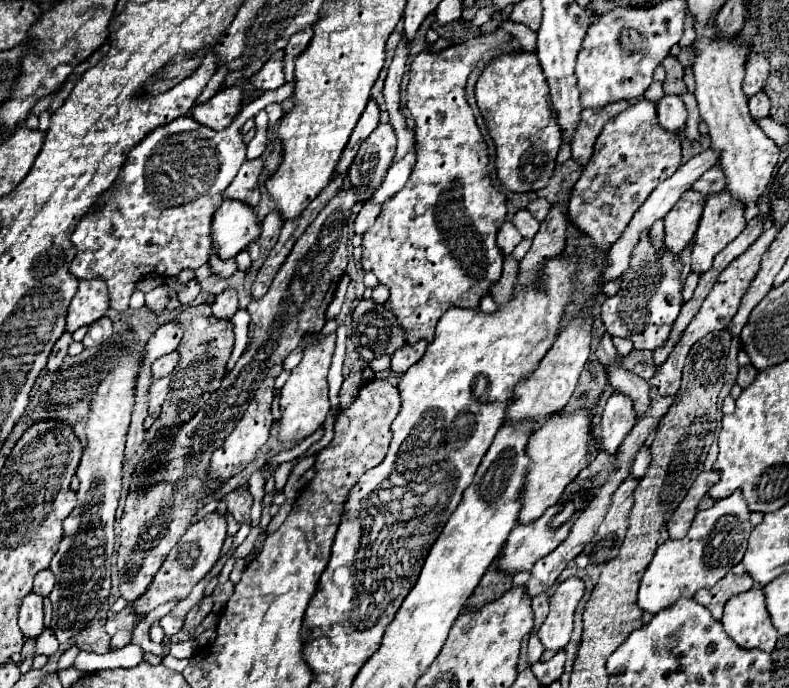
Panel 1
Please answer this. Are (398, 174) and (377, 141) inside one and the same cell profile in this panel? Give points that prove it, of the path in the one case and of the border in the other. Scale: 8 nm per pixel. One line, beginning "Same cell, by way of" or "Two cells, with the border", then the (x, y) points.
Two cells, with the border (359, 201), (370, 199), (371, 195), (381, 187), (381, 183), (385, 180), (386, 174), (391, 168), (391, 164)

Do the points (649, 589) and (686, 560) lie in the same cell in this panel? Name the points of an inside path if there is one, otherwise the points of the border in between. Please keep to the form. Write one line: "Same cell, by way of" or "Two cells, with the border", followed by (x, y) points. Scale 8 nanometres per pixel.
Same cell, by way of (660, 580)

